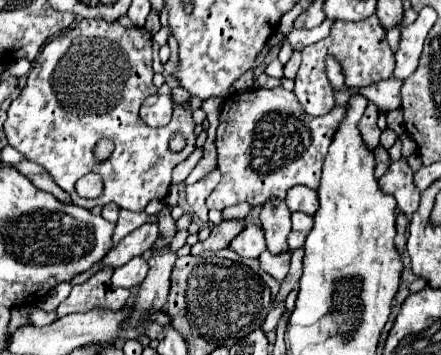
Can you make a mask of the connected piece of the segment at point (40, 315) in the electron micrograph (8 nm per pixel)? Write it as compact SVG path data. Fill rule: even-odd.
M33 308L33 314L31 314L29 318L31 318L31 324L35 324L35 326L45 326L45 324L55 322L59 316L57 316L57 312L45 312L45 310Z

